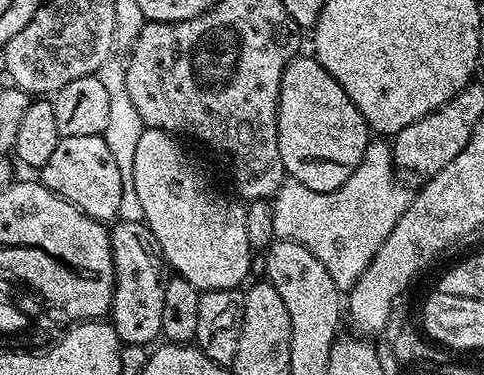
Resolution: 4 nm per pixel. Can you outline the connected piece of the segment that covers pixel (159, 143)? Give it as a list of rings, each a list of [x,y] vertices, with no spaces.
[[[144,128],[141,132],[134,153],[133,179],[144,208],[142,221],[157,236],[168,267],[178,277],[189,280],[196,290],[242,287],[251,274],[253,257],[245,229],[246,205],[230,193],[214,190],[187,159],[179,142],[166,130]]]

